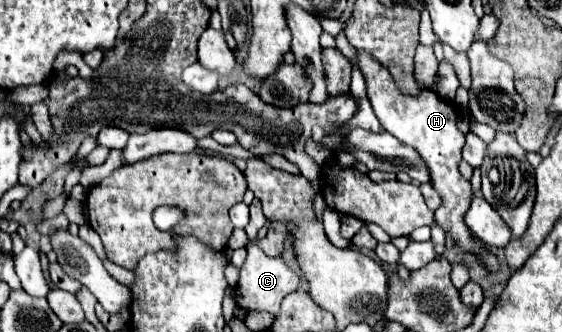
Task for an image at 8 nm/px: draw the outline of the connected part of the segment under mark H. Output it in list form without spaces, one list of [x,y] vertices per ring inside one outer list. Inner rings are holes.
[[[358,51],[356,59],[358,59],[358,67],[362,69],[364,79],[366,79],[368,99],[370,99],[372,109],[374,109],[376,117],[380,119],[384,131],[392,133],[404,145],[414,147],[428,167],[430,183],[442,199],[442,205],[436,209],[436,223],[446,233],[452,233],[454,245],[458,249],[472,253],[488,269],[488,273],[498,273],[500,259],[480,239],[476,239],[472,235],[472,231],[468,229],[468,225],[464,223],[464,215],[466,215],[474,195],[472,195],[470,181],[466,181],[458,171],[458,163],[462,161],[460,151],[464,147],[464,133],[458,129],[458,117],[460,117],[458,107],[440,99],[440,95],[434,93],[432,89],[424,89],[420,97],[404,97],[402,93],[396,93],[396,85],[392,85],[388,71],[384,71],[382,65],[376,65],[374,57],[368,57],[368,53]]]

